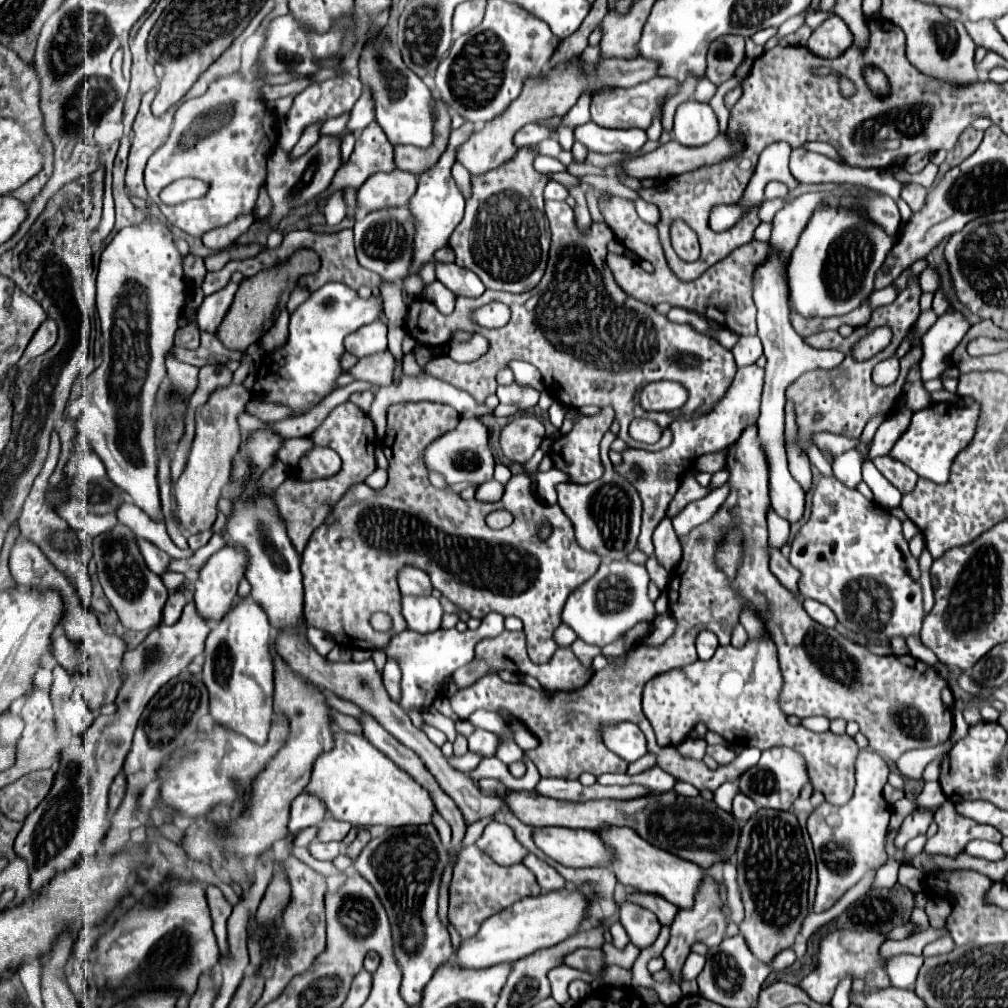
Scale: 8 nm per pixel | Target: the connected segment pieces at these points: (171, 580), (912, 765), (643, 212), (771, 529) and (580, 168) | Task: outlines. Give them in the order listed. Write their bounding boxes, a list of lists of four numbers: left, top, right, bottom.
[[161,572,185,590],[898,746,942,780],[636,200,660,224],[768,508,790,548],[566,163,609,176]]

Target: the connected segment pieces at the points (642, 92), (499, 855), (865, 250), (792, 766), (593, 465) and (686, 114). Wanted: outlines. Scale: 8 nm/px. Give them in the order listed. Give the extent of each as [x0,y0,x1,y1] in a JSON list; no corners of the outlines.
[[590,78,676,130],[474,822,528,866],[790,210,894,318],[738,748,808,810],[550,408,614,484],[672,100,718,146]]

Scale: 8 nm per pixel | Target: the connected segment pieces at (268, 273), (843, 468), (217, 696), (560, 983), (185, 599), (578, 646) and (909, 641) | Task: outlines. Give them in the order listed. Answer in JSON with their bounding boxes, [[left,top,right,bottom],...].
[[216,250,320,352],[832,448,868,488],[202,596,274,744],[548,966,596,1004],[162,590,192,624],[570,640,600,668],[905,635,942,666]]

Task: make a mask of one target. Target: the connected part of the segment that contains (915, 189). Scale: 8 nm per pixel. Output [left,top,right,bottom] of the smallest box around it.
[902,184,928,212]

